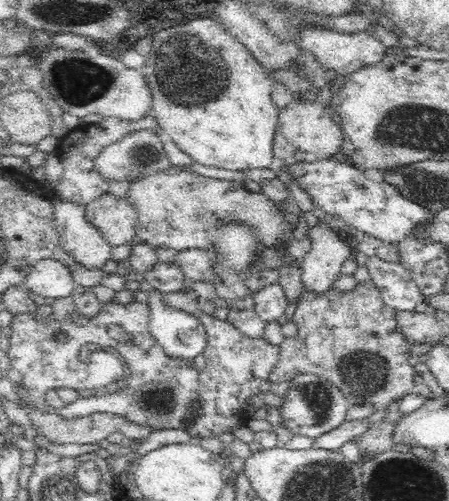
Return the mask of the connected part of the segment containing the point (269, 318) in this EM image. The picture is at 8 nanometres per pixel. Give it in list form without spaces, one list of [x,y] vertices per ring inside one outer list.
[[[278,282],[267,285],[254,293],[252,298],[255,302],[256,313],[265,323],[277,322],[289,305],[284,289]]]

